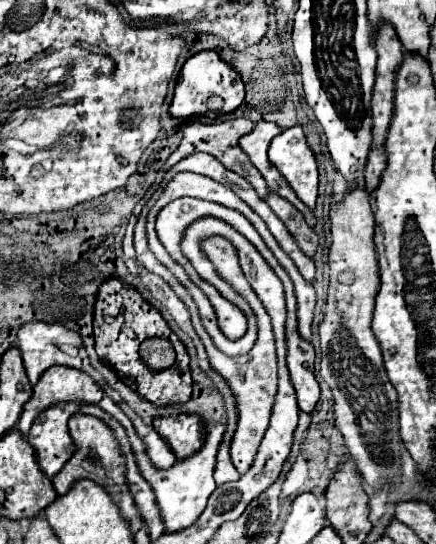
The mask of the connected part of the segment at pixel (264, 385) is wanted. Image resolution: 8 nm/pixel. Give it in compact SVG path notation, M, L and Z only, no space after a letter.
M193 308L191 312L191 322L193 322L193 328L197 332L197 336L201 338L205 350L207 350L207 356L209 356L209 364L211 368L221 374L225 378L225 382L229 384L235 400L237 400L237 412L239 412L239 420L237 420L237 430L233 434L233 440L231 440L231 458L233 458L233 464L237 468L239 474L245 474L253 460L255 460L255 454L257 454L257 448L263 440L263 434L269 426L269 418L271 418L271 408L273 408L273 402L275 402L275 394L277 394L277 356L275 356L275 342L273 340L263 340L261 334L263 334L263 324L259 328L259 340L255 342L255 346L251 348L251 352L247 356L239 356L239 358L227 358L225 354L221 354L215 344L211 342L209 334L203 330L203 324L199 320L199 312L197 308Z

